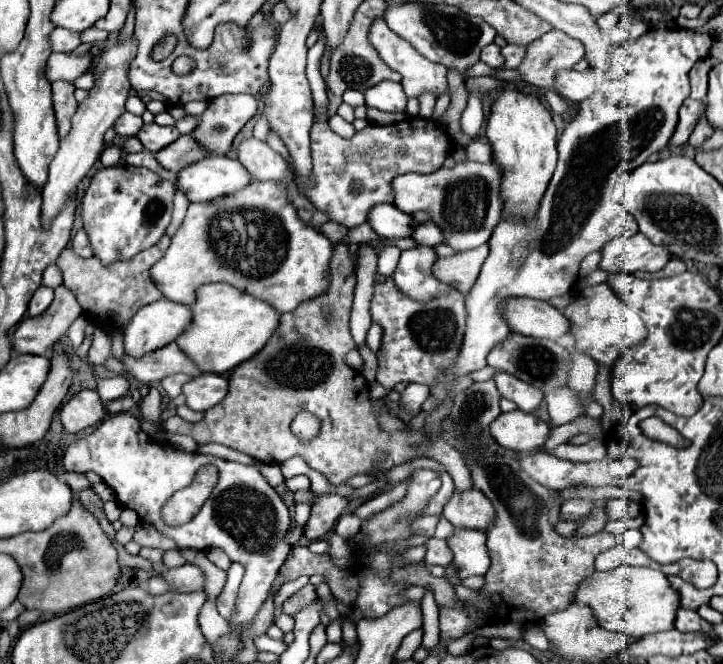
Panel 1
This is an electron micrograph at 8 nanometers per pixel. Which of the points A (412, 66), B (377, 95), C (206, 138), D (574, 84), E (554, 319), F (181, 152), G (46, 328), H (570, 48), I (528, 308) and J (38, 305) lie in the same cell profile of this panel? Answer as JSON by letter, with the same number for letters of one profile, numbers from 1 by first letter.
{"A":1,"B":2,"C":3,"D":4,"E":5,"F":6,"G":7,"H":8,"I":5,"J":9}

